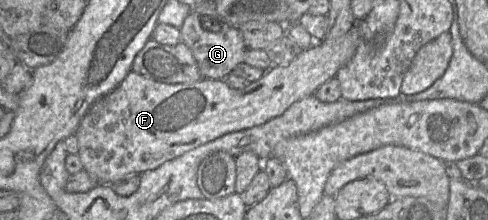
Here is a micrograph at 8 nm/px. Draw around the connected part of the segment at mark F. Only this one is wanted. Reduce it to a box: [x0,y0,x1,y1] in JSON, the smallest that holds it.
[74,23,360,185]

